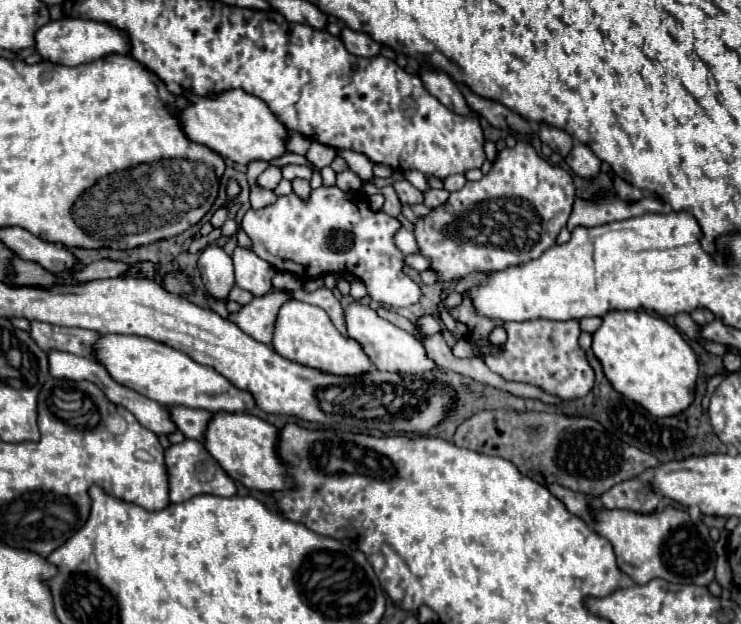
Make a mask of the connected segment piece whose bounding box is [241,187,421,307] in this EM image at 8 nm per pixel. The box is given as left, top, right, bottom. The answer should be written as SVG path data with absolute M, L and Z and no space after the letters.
M319 187L313 189L309 199L301 199L295 193L277 197L273 205L263 209L249 209L241 221L241 227L249 235L253 243L253 251L269 261L277 271L291 273L299 279L307 277L323 277L327 273L347 273L359 277L371 295L371 299L387 305L387 307L409 307L419 301L419 287L403 273L403 253L395 247L393 235L401 227L395 217L389 217L383 211L371 211L365 197L341 191L339 187Z

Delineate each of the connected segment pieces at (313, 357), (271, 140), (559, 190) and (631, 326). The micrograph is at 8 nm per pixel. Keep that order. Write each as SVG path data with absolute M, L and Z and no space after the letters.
M297 299L285 301L277 311L271 345L285 359L315 367L319 371L331 371L333 375L361 375L363 371L375 369L371 367L367 355L363 355L359 343L341 335L323 309Z
M243 89L221 91L215 97L195 97L189 91L183 91L183 95L189 99L189 103L179 111L177 119L183 133L193 143L205 145L239 165L247 165L255 159L271 161L287 151L287 127L283 127L275 115L271 115L271 109L259 97L249 95Z
M523 139L517 141L515 147L505 147L497 153L493 165L491 165L491 171L487 175L481 177L481 181L467 181L463 185L463 189L459 191L451 191L449 199L441 205L441 207L435 207L431 209L425 217L419 217L415 223L413 223L413 235L415 235L415 241L417 241L417 247L419 247L419 255L423 255L425 259L429 259L429 269L437 273L437 281L457 281L473 271L485 271L485 273L491 273L491 271L499 271L499 269L505 269L505 267L511 267L511 265L521 265L521 263L527 263L531 259L537 259L543 251L547 251L551 245L555 245L555 239L559 235L559 231L567 225L567 219L571 215L571 207L573 207L573 201L575 201L575 185L573 185L573 179L571 175L561 169L561 167L555 167L551 163L547 163L545 159L541 159L535 151L535 147Z
M609 311L593 333L591 349L613 389L639 403L651 415L673 417L693 403L699 373L697 357L681 333L659 315L649 315L647 311Z

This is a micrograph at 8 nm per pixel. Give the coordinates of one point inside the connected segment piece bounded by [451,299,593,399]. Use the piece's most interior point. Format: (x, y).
(545, 353)

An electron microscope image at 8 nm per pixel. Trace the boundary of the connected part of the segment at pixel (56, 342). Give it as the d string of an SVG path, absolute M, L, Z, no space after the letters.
M31 321L29 329L31 339L43 347L43 351L67 351L73 355L91 355L91 343L99 337L95 331L71 329L71 327L55 327L43 321Z

